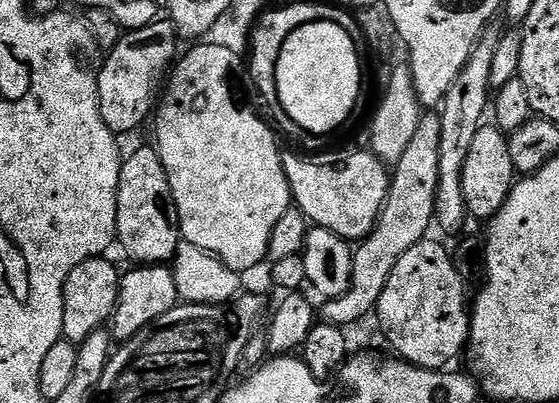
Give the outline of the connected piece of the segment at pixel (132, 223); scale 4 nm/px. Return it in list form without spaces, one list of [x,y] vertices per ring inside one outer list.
[[[154,146],[139,147],[131,156],[122,160],[119,168],[119,188],[117,189],[117,229],[115,230],[118,246],[123,246],[123,251],[132,260],[135,265],[167,265],[175,258],[175,251],[179,248],[181,236],[179,233],[179,214],[177,213],[177,205],[173,201],[173,193],[169,189],[169,177],[165,173],[165,165],[161,165],[161,157],[158,150]]]

